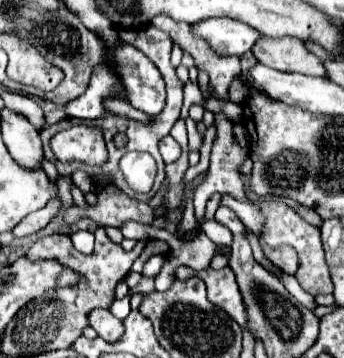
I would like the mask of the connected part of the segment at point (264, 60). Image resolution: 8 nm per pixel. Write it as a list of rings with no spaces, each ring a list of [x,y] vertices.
[[[262,36],[252,48],[256,60],[278,72],[298,72],[306,76],[326,78],[324,62],[314,56],[304,42],[296,38],[268,38]]]

